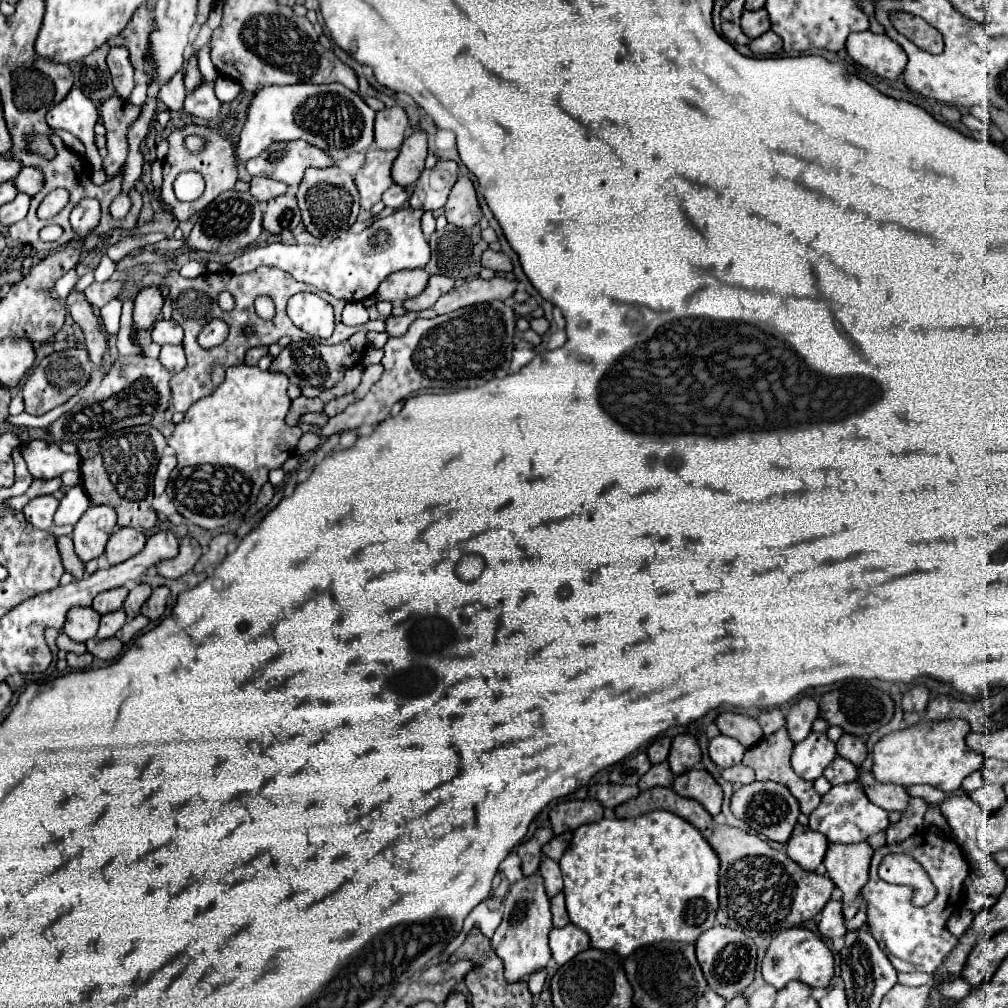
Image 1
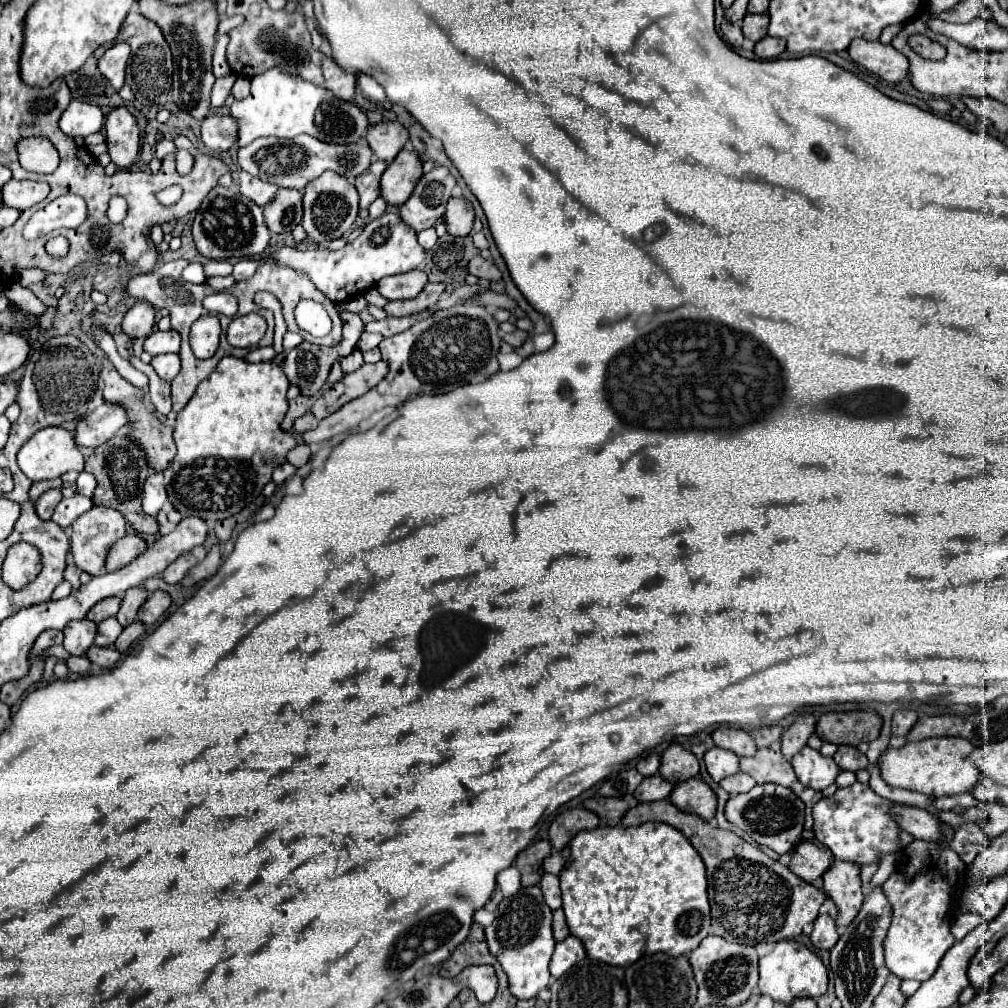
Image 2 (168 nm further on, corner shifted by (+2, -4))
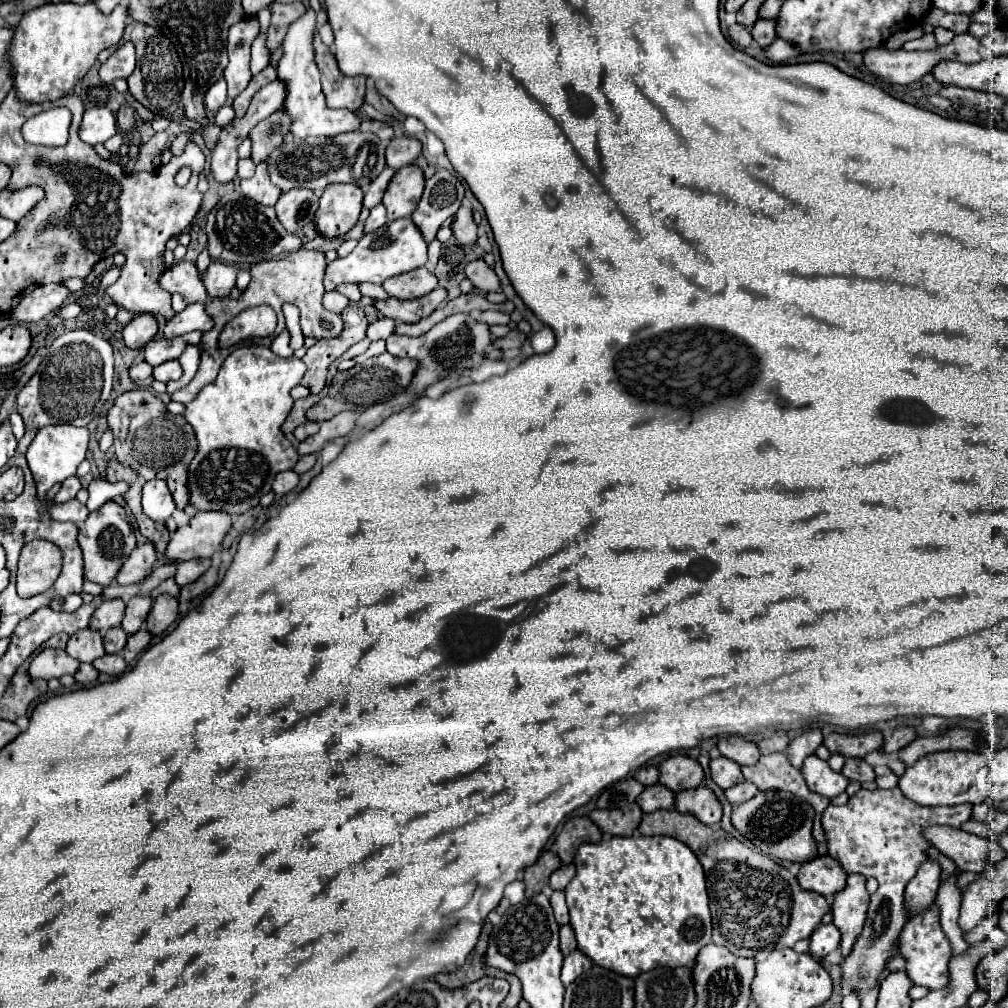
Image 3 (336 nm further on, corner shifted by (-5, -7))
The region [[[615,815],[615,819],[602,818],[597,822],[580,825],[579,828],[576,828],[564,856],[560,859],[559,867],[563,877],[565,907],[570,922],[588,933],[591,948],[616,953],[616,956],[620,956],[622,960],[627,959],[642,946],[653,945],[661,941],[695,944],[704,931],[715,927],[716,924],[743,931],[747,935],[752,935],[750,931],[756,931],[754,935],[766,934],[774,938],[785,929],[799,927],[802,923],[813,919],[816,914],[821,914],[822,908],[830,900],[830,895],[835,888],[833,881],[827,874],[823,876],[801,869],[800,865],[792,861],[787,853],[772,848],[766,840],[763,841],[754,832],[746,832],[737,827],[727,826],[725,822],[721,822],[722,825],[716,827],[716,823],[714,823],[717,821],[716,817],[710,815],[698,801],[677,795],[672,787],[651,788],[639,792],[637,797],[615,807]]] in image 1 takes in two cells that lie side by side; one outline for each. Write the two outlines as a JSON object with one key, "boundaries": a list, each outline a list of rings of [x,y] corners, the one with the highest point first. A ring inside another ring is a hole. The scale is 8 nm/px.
{"boundaries":[[[[672,787],[651,788],[639,792],[637,797],[615,807],[617,818],[633,818],[650,811],[668,811],[694,825],[720,860],[719,906],[716,924],[752,935],[769,935],[772,938],[791,927],[799,927],[821,914],[835,885],[827,874],[819,875],[801,869],[787,853],[772,848],[754,832],[746,832],[725,822],[716,827],[716,817],[710,815],[698,801],[680,797]]],[[[657,810],[633,818],[602,818],[597,822],[580,825],[573,833],[574,836],[559,862],[560,873],[563,877],[565,907],[570,922],[578,926],[579,929],[583,929],[585,933],[588,933],[591,948],[616,953],[616,956],[620,956],[622,960],[625,960],[632,953],[635,953],[638,948],[660,943],[661,941],[695,944],[704,931],[708,931],[708,929],[716,926],[716,916],[719,906],[718,880],[720,860],[716,853],[713,852],[712,847],[702,837],[700,831],[685,819],[681,819],[668,811]]]]}

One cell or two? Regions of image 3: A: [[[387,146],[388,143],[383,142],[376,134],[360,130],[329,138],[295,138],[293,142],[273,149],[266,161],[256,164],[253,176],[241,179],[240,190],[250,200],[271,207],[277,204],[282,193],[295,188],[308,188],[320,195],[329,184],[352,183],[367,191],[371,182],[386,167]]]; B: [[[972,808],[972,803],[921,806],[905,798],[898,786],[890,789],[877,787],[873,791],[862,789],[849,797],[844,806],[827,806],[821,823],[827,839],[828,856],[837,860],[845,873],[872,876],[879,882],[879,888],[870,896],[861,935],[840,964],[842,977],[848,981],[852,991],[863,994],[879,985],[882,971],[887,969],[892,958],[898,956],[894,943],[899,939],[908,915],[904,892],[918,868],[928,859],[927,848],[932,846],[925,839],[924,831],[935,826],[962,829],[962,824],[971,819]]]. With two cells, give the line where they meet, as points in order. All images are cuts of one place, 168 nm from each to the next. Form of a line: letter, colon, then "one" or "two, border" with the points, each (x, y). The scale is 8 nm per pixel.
A: two, border (266, 161), (270, 180), (282, 192)
B: one

